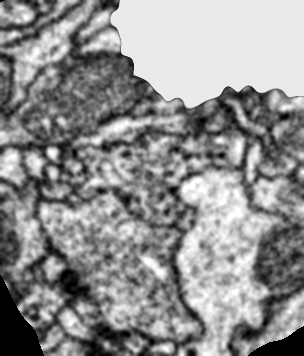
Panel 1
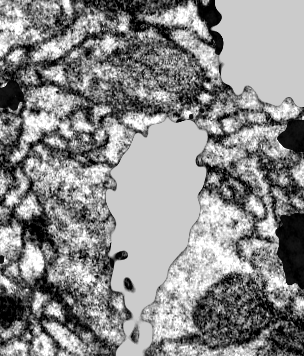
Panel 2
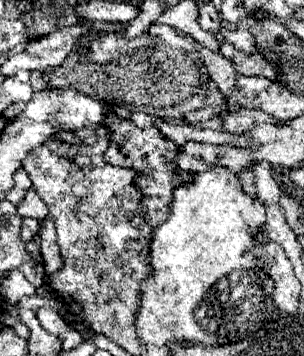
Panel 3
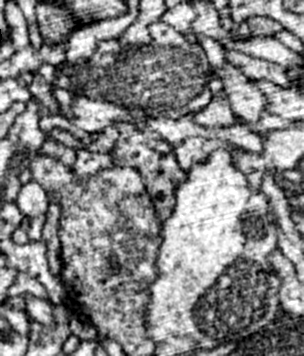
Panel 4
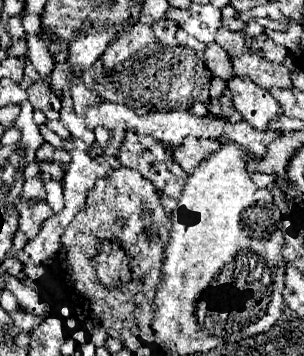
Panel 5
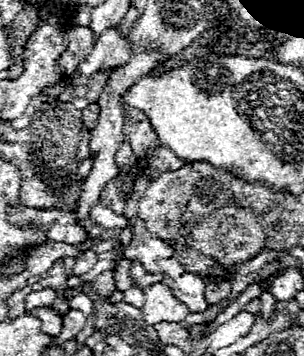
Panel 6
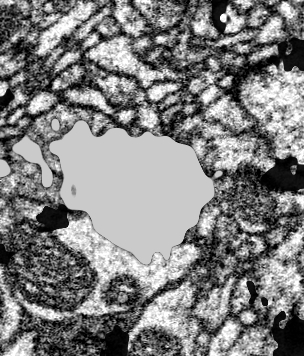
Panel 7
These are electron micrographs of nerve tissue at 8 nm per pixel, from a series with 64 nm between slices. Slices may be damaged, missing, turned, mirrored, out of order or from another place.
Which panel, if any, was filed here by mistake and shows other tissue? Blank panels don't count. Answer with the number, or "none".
none

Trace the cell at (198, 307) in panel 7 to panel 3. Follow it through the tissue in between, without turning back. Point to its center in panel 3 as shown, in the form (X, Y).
(220, 70)

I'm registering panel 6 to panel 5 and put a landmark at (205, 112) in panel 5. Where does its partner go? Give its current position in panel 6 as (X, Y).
(97, 113)

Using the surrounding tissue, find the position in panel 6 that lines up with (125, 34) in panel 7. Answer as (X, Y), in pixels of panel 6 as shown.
(150, 324)

